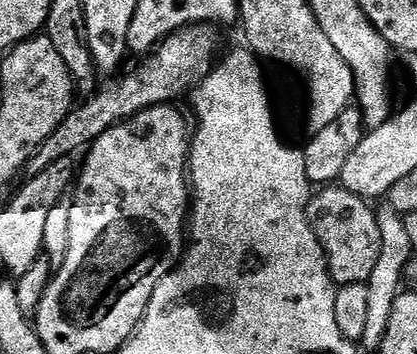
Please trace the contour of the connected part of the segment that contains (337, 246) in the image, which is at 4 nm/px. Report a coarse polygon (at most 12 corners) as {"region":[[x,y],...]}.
{"region":[[327,185],[307,218],[331,282],[366,283],[381,257],[368,200]]}

